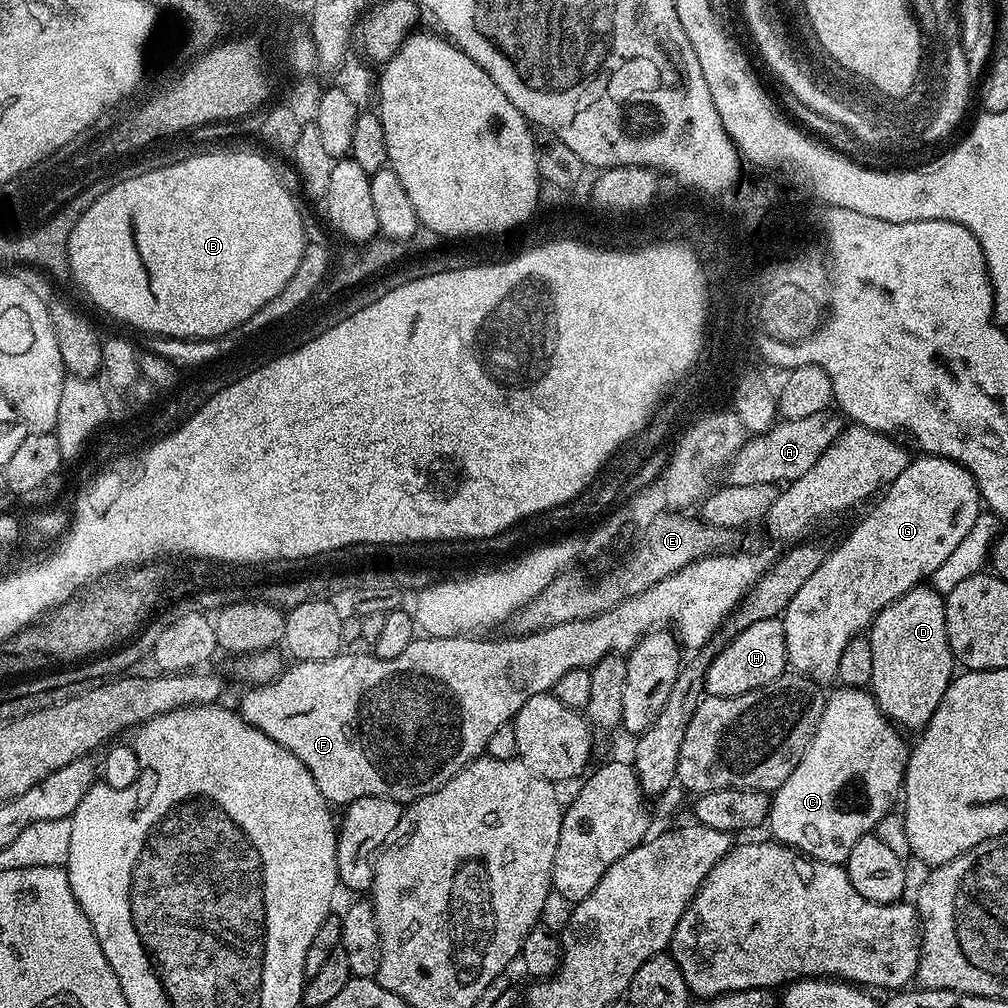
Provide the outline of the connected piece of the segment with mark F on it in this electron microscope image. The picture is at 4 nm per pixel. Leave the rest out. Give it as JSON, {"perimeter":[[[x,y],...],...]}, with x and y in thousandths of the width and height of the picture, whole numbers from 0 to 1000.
{"perimeter":[[[719,546],[705,552],[692,554],[681,562],[677,562],[677,565],[649,577],[647,581],[633,589],[622,591],[615,599],[611,599],[605,605],[601,605],[592,611],[586,611],[580,615],[558,617],[545,623],[538,623],[535,627],[508,629],[505,635],[472,635],[476,633],[468,629],[421,631],[409,635],[407,641],[403,641],[403,645],[399,645],[399,649],[395,649],[395,653],[375,653],[371,649],[360,651],[357,647],[351,647],[355,645],[345,645],[331,653],[323,653],[315,657],[299,655],[291,658],[289,660],[291,663],[283,662],[278,670],[273,675],[268,676],[267,679],[247,682],[245,684],[246,688],[238,694],[236,705],[245,718],[260,724],[260,728],[272,732],[272,736],[276,736],[276,740],[288,744],[292,748],[292,752],[296,752],[300,756],[300,760],[304,760],[304,764],[308,764],[312,776],[315,776],[315,784],[319,784],[319,788],[324,792],[326,799],[334,800],[333,798],[337,798],[336,800],[344,800],[360,790],[382,790],[394,796],[408,796],[417,790],[435,784],[446,772],[450,772],[450,768],[454,768],[459,764],[467,754],[475,754],[477,750],[481,749],[490,724],[494,724],[494,720],[505,717],[511,712],[514,704],[518,704],[518,700],[522,696],[526,696],[526,692],[547,688],[548,682],[552,680],[554,673],[558,673],[558,669],[562,669],[562,665],[573,665],[574,663],[585,665],[597,653],[608,649],[622,649],[631,642],[631,638],[638,631],[656,625],[666,627],[680,644],[693,645],[701,641],[706,632],[713,628],[722,610],[734,602],[734,596],[737,595],[742,584],[750,579],[752,573],[758,567],[761,567],[764,563],[764,552],[762,556],[762,552],[758,548],[730,547]]]}

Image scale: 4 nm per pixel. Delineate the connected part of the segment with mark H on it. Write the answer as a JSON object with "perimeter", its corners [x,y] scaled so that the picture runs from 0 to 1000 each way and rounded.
{"perimeter":[[[760,613],[748,617],[748,621],[740,621],[740,625],[726,632],[711,646],[698,666],[698,685],[701,689],[716,692],[735,690],[768,677],[773,671],[779,670],[782,662],[778,616],[774,613]]]}

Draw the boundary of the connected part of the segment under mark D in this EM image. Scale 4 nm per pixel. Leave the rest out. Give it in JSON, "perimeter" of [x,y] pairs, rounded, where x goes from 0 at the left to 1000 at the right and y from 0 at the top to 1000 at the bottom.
{"perimeter":[[[910,581],[893,594],[883,597],[865,614],[859,627],[863,637],[863,649],[867,653],[867,669],[863,686],[869,691],[869,699],[878,710],[894,723],[916,723],[927,704],[937,695],[940,680],[946,674],[946,652],[938,633],[938,605],[937,591],[923,581]]]}

